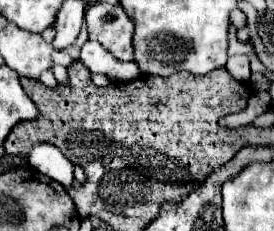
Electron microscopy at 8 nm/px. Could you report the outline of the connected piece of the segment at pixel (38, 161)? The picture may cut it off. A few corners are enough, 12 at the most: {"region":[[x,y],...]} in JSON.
{"region":[[35,142],[27,162],[65,188],[73,184],[73,162],[59,148]]}

